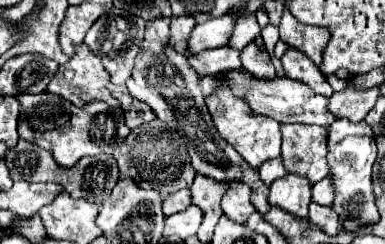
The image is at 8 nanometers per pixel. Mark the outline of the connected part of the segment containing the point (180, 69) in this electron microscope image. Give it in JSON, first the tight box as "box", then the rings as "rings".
{"box":[127,18,271,216],"rings":[[[155,18],[155,20],[147,22],[143,48],[137,54],[131,78],[127,80],[129,94],[133,98],[149,104],[149,108],[155,112],[155,116],[161,122],[165,122],[171,130],[175,130],[179,136],[183,136],[187,140],[191,164],[199,174],[211,176],[219,182],[237,180],[237,182],[249,184],[249,188],[253,192],[253,196],[251,196],[253,206],[261,216],[265,216],[265,212],[269,212],[269,208],[271,208],[271,204],[267,200],[269,188],[259,180],[257,170],[249,168],[245,164],[245,160],[241,160],[241,156],[237,156],[237,152],[233,152],[233,146],[229,146],[225,140],[221,140],[221,136],[217,134],[217,128],[213,126],[209,110],[205,108],[205,100],[203,100],[201,86],[199,86],[199,82],[201,82],[199,74],[193,72],[193,68],[187,64],[187,58],[183,54],[179,54],[169,42],[169,22],[171,22],[171,18]]]}

